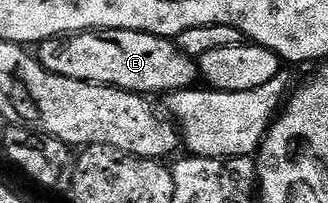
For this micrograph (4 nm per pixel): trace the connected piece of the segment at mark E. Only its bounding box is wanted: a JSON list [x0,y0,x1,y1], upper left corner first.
[35,29,199,95]

